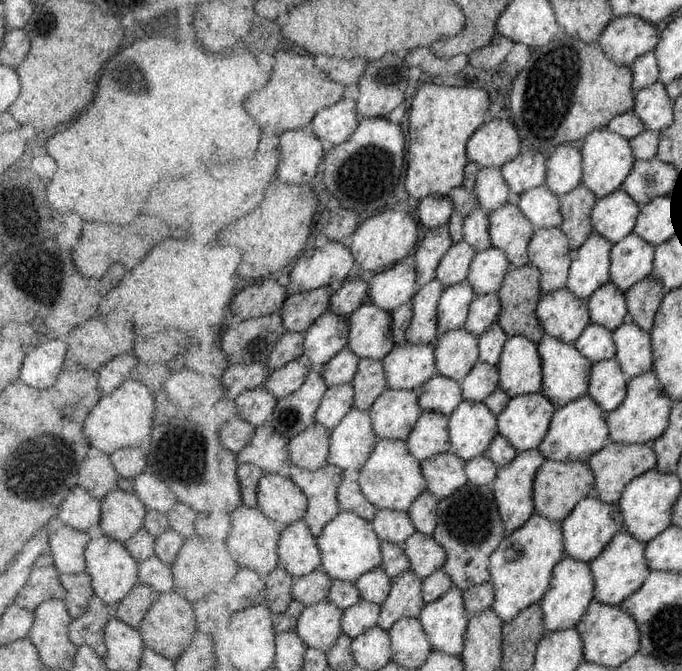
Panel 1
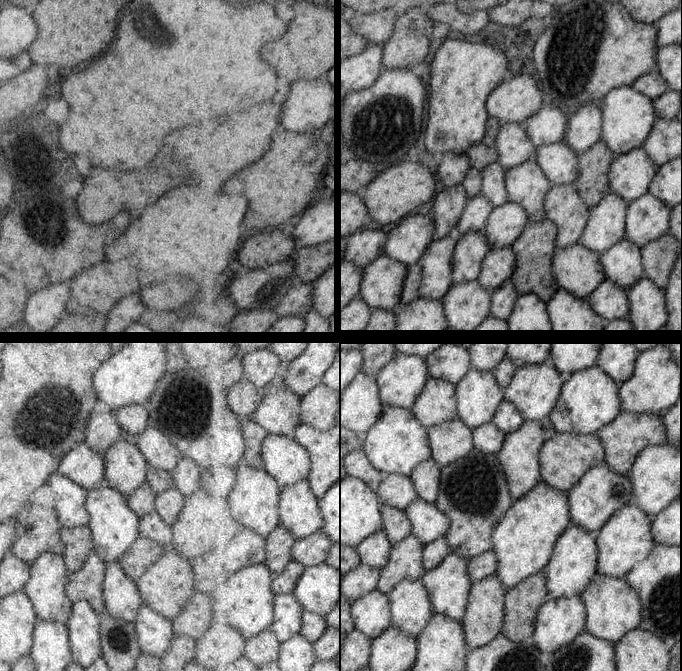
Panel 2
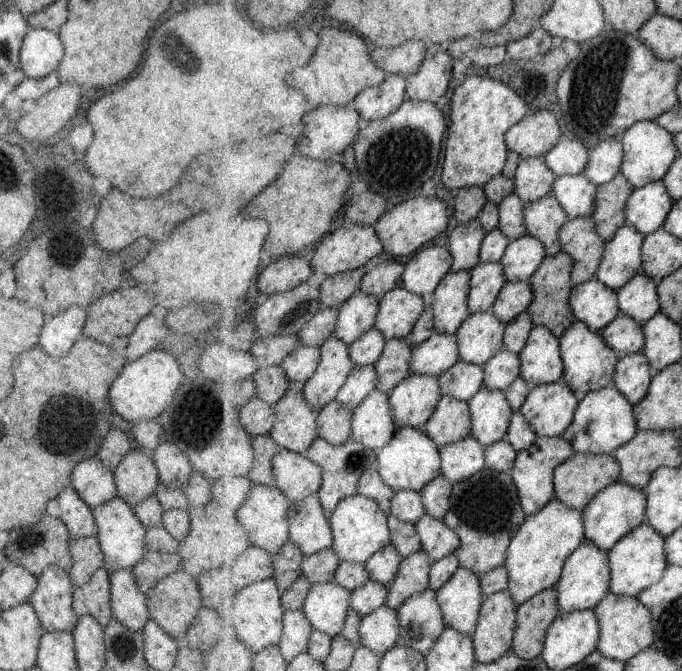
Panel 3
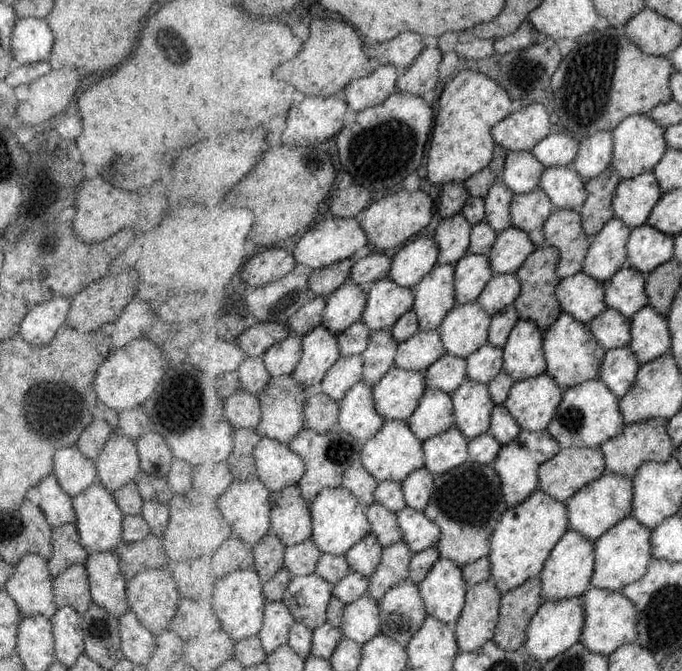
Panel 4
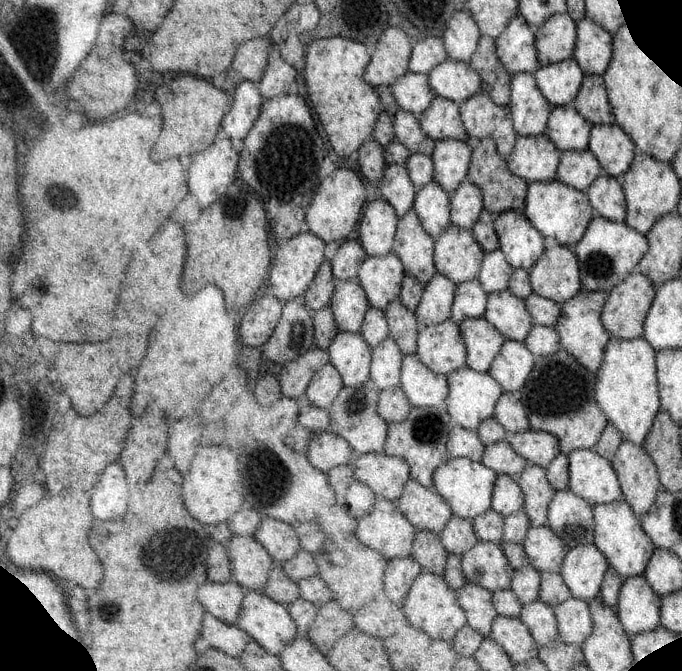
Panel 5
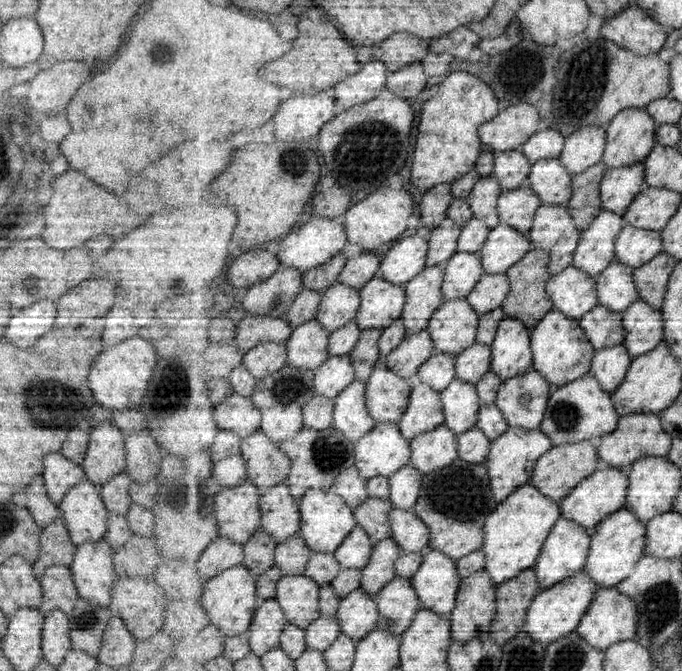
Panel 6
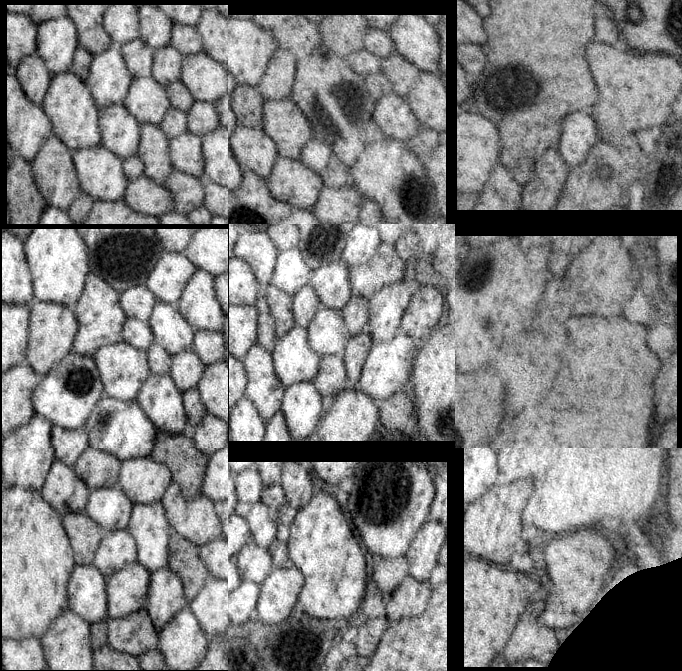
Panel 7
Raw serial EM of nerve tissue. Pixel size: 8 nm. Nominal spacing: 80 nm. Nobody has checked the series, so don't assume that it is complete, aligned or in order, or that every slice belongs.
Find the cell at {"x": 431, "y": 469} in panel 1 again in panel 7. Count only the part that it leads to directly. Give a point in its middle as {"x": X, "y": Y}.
{"x": 165, "y": 281}

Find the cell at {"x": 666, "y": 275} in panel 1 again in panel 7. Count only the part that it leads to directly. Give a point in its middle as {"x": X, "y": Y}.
{"x": 85, "y": 593}

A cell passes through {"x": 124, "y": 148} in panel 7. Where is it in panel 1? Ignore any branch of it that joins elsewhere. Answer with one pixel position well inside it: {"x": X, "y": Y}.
{"x": 413, "y": 647}

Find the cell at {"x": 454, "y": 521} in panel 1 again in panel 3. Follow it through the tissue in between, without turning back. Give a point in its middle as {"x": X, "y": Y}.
{"x": 486, "y": 511}

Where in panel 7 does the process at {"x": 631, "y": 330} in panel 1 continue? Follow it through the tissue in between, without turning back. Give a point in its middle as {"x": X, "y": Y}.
{"x": 62, "y": 491}

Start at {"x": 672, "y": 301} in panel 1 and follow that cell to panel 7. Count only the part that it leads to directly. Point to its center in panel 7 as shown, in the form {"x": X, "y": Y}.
{"x": 27, "y": 560}

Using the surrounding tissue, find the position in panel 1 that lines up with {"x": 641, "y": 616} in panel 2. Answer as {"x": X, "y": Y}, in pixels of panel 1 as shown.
{"x": 645, "y": 640}

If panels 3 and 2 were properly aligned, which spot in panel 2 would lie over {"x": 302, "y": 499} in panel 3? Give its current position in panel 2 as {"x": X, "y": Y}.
{"x": 293, "y": 483}

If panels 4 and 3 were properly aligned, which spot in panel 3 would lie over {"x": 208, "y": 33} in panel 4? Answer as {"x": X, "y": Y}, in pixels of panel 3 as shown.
{"x": 220, "y": 44}

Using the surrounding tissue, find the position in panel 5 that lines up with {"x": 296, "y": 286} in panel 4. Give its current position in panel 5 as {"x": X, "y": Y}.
{"x": 294, "y": 318}

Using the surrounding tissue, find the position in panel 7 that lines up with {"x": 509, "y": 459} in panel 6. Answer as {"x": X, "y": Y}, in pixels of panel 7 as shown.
{"x": 103, "y": 310}

